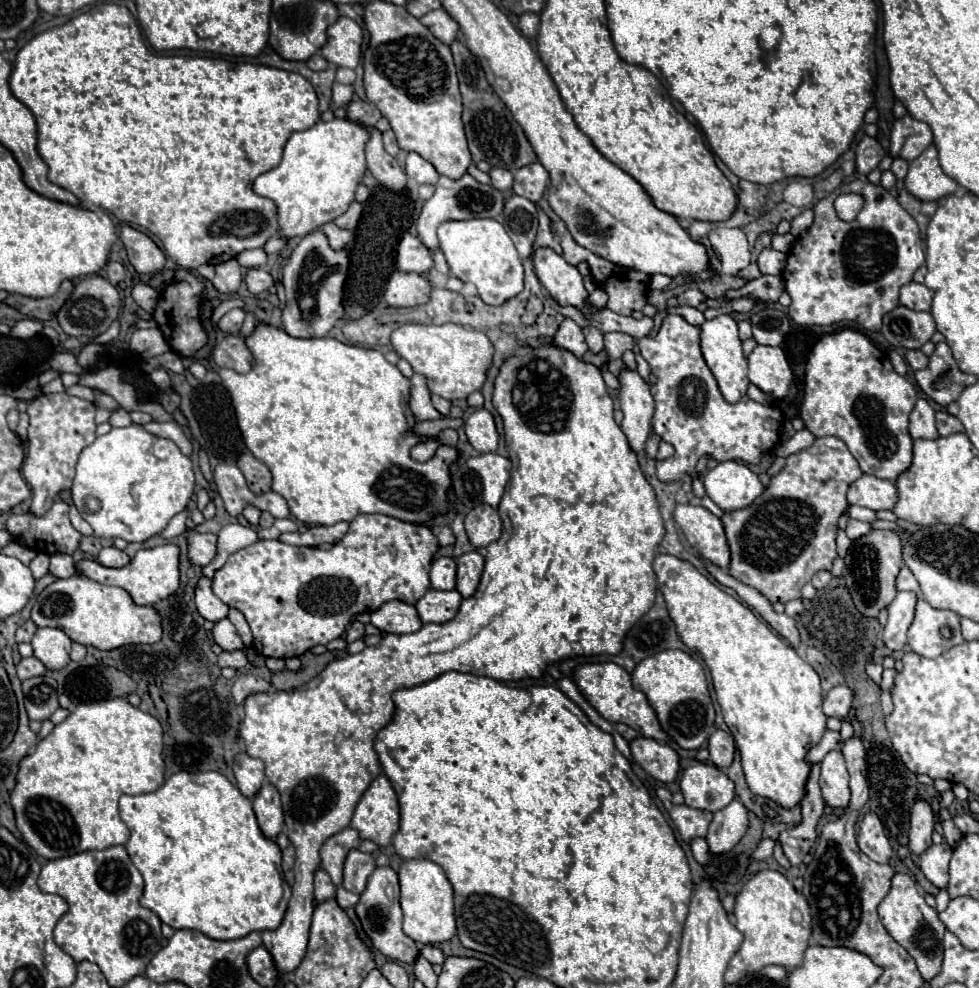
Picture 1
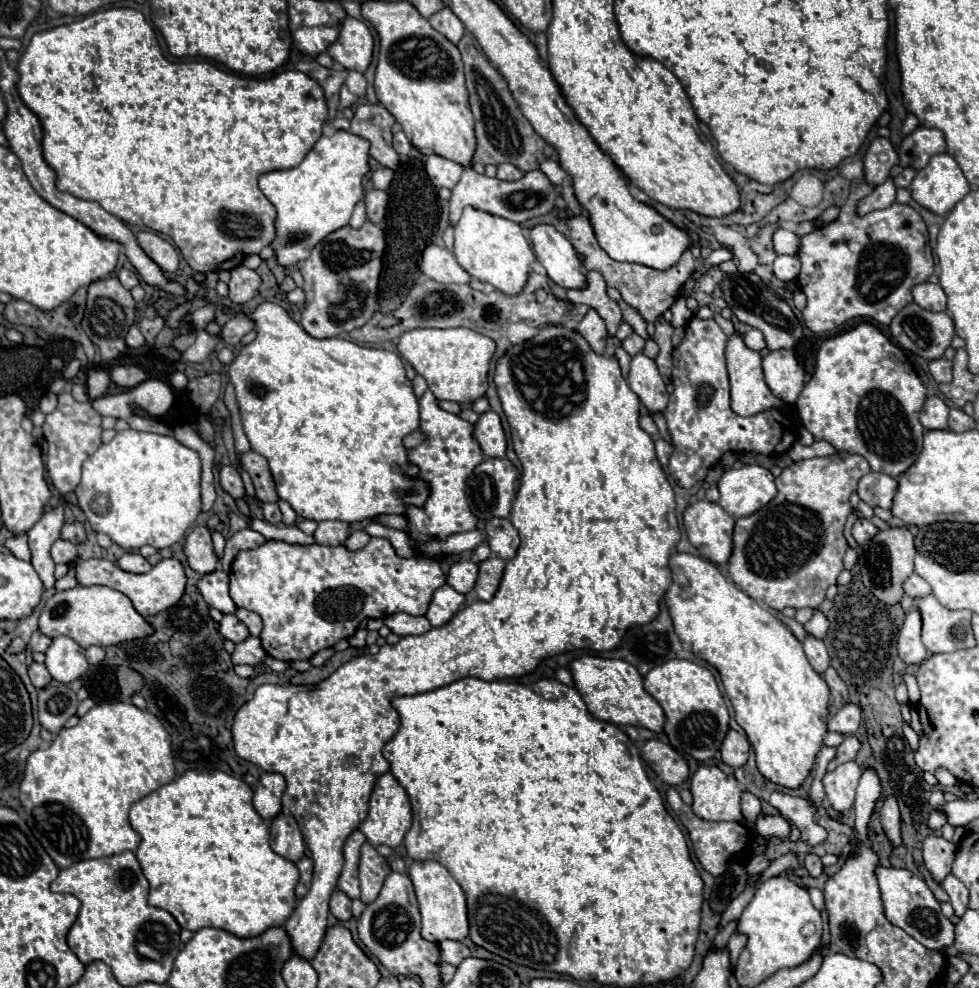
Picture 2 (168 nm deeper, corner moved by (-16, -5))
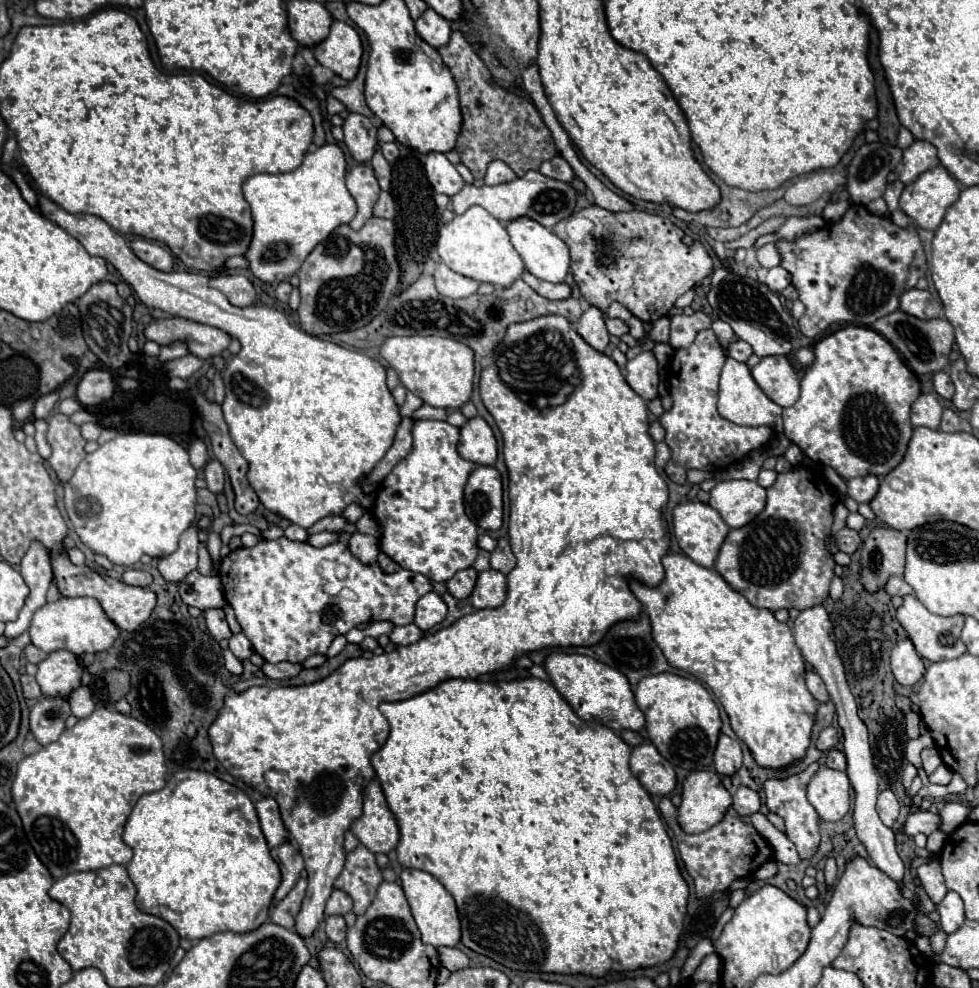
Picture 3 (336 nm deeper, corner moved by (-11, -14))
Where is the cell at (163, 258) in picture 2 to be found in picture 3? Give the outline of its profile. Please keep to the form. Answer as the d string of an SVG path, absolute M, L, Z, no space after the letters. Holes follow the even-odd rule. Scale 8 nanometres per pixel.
M135 239L135 241L131 241L131 251L141 261L145 261L147 265L151 265L159 271L171 271L173 269L171 253L165 247L161 247L159 243L151 243L147 239Z

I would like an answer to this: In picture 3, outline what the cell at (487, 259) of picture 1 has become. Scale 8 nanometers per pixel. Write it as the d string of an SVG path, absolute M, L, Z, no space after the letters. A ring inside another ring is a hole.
M479 205L469 207L463 215L455 215L455 219L451 223L441 225L437 251L439 251L441 261L451 271L455 271L463 277L475 279L479 283L511 287L525 271L523 259L515 251L505 225Z

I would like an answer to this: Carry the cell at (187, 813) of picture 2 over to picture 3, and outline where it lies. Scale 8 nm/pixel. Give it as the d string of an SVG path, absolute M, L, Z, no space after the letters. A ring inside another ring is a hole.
M178 771L171 775L161 791L147 793L137 801L125 823L123 841L133 849L127 871L137 887L137 907L171 923L181 937L205 939L221 931L249 933L269 919L273 897L281 883L279 865L269 853L251 799L219 777L205 771Z

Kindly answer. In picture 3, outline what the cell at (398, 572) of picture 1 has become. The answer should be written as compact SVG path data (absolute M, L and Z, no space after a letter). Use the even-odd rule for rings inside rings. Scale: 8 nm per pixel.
M279 537L275 541L259 541L251 549L241 547L231 551L221 561L219 577L225 589L225 599L233 607L245 637L267 663L303 663L311 655L325 655L337 635L347 635L349 629L361 623L389 621L393 625L409 625L415 617L415 625L423 631L429 631L447 615L447 603L443 603L443 597L433 591L433 585L425 575L407 569L385 573L379 563L365 565L341 541L321 549L311 547L309 543L289 541L287 537Z

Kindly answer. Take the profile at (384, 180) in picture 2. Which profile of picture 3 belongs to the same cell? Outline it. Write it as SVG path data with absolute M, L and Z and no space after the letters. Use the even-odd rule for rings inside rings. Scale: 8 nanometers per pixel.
M381 151L375 153L375 157L371 159L371 167L375 171L375 177L379 181L379 187L383 191L389 189L389 183L391 183L391 165L385 161L385 157L381 155Z

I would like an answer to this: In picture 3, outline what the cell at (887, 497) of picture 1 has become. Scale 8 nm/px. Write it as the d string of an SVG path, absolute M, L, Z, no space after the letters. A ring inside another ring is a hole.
M875 475L855 477L855 479L847 481L847 487L849 487L849 497L851 499L855 499L857 503L871 503L871 499L879 491L879 479Z

